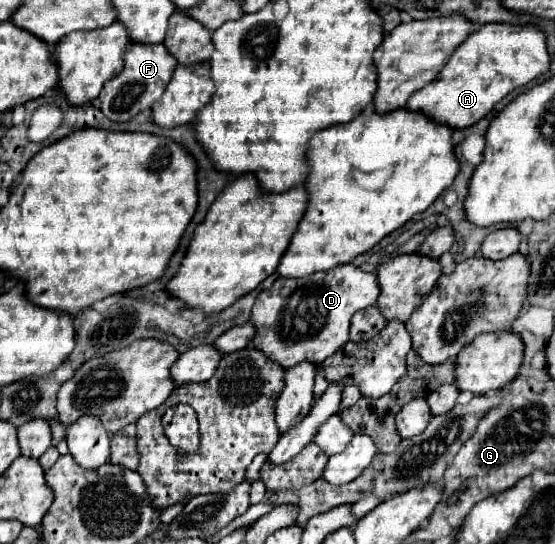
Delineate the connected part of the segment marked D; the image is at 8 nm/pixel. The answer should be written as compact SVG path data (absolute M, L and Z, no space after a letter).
M339 264L333 270L315 272L303 278L279 276L269 290L257 296L253 306L251 322L257 328L253 346L283 368L295 366L301 360L321 364L347 344L353 314L375 304L377 296L379 280L375 272L363 272L353 264Z

